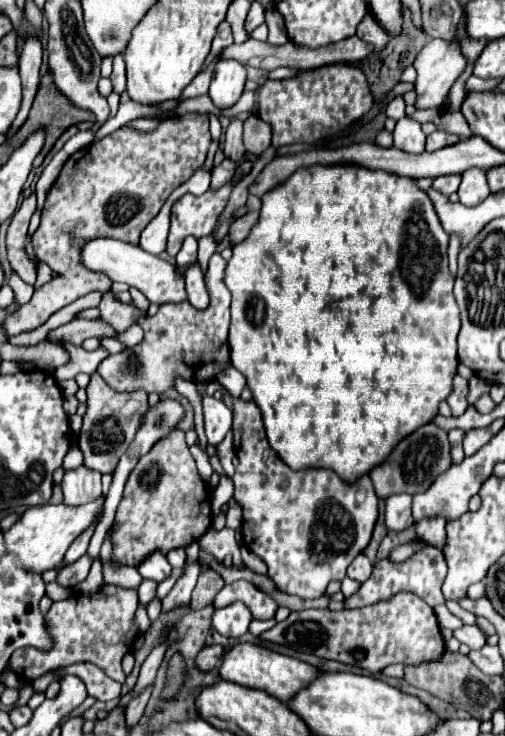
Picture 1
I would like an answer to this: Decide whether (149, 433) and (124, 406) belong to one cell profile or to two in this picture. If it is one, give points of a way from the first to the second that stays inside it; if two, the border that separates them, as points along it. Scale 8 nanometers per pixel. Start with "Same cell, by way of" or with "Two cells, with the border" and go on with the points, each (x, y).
Two cells, with the border (120, 460), (125, 454), (127, 447), (134, 440), (134, 436), (138, 433), (139, 427), (143, 422), (143, 415), (146, 415), (150, 407)

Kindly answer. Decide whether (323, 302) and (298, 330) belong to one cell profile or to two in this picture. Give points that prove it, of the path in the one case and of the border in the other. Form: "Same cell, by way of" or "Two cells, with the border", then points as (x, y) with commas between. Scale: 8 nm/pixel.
Same cell, by way of (303, 311)

